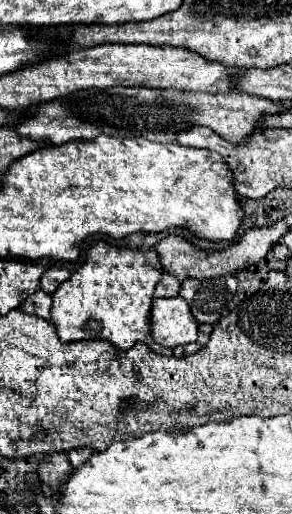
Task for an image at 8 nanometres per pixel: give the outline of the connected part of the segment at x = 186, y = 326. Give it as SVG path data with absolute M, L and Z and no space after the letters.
M154 298L150 312L150 338L166 348L196 342L198 322L194 320L186 300Z

